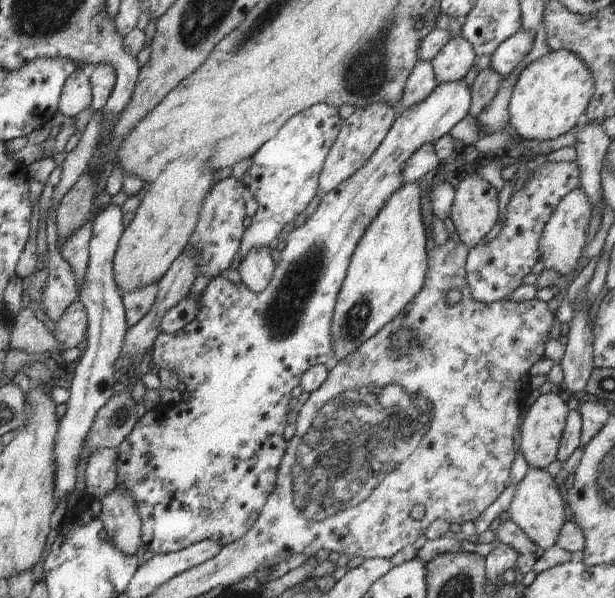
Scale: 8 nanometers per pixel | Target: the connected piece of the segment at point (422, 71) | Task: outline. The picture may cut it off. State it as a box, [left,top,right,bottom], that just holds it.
[400,60,438,109]

